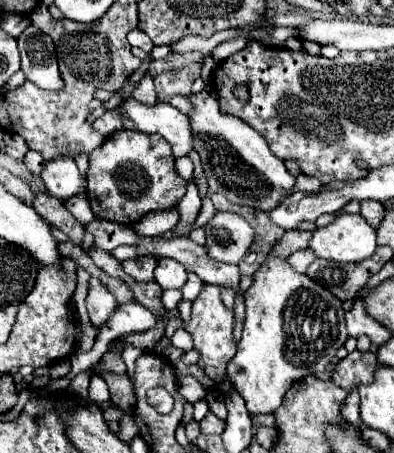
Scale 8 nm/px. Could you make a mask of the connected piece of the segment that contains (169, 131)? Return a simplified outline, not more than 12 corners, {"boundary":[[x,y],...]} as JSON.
{"boundary":[[120,104],[124,128],[160,134],[174,158],[194,150],[188,116],[170,104]]}

